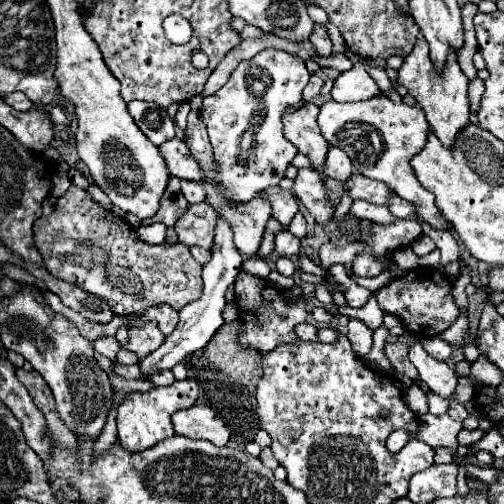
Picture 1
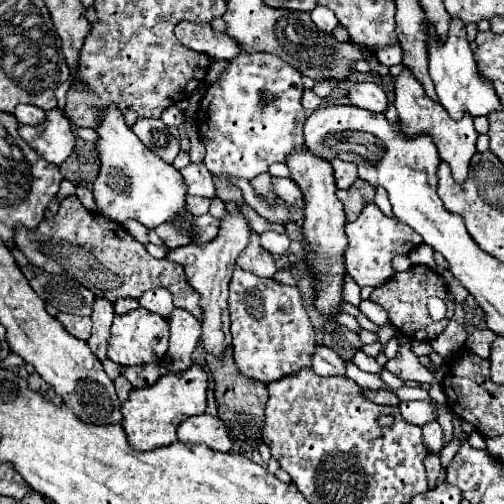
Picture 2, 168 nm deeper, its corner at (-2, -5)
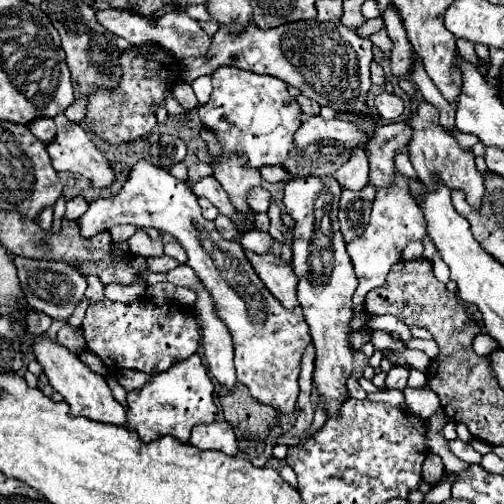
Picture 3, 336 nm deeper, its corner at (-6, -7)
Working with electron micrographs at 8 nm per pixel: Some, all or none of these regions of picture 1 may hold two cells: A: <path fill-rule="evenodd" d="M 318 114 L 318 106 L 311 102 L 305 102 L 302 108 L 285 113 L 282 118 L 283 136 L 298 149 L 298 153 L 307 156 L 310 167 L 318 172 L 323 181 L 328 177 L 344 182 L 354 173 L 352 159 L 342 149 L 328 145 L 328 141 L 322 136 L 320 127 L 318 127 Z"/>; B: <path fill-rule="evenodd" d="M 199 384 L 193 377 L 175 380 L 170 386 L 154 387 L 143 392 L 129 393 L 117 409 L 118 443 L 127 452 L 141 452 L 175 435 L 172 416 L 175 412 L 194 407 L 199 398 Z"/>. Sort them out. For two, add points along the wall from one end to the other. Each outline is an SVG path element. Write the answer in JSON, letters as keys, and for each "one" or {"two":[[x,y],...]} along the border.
{"A":{"two":[[331,147],[327,152],[322,167],[325,177]]},"B":"one"}

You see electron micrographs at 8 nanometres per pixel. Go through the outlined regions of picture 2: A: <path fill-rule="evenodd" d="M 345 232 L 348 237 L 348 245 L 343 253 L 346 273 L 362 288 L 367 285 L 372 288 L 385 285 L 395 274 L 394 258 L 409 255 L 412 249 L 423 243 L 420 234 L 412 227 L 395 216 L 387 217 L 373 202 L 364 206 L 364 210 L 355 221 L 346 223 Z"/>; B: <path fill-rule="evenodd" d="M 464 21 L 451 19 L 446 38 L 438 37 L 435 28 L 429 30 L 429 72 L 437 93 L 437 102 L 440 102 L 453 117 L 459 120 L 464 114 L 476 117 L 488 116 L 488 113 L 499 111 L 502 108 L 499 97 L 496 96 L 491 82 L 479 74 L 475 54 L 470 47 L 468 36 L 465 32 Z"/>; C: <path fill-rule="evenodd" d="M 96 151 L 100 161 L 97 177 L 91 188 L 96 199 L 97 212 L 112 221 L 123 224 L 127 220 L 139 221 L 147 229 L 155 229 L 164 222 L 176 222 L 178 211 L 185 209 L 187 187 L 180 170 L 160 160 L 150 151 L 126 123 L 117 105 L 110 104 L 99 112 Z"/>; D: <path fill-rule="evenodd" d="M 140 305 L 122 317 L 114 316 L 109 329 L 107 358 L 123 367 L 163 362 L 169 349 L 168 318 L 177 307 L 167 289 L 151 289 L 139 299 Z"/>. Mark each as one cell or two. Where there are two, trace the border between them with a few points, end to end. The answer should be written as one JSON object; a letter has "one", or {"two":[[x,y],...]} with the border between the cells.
{"A":"one","B":"one","C":"one","D":{"two":[[139,305],[153,312],[167,318]]}}

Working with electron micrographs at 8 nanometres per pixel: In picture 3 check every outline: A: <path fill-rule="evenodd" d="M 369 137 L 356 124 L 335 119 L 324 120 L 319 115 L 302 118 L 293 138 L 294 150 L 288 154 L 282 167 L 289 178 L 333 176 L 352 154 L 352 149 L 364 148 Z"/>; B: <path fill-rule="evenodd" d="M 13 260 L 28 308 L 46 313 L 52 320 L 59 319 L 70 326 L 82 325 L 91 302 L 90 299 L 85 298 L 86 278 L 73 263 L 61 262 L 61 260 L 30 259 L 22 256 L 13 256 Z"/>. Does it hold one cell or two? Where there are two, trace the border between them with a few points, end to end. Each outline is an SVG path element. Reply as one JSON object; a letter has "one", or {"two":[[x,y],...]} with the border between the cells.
{"A":"one","B":{"two":[[84,297],[76,305],[66,321]]}}

